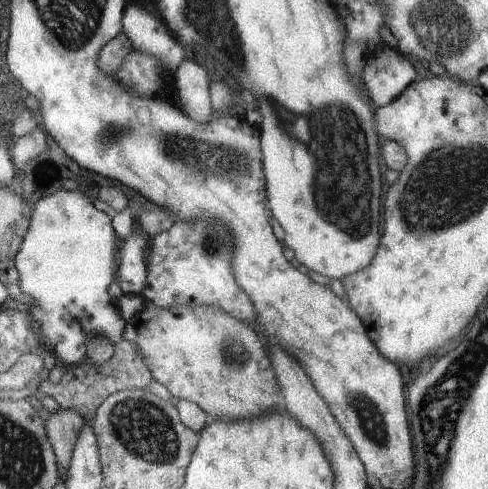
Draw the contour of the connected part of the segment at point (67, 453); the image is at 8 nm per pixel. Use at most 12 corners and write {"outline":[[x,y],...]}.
{"outline":[[60,408],[44,421],[58,466],[68,469],[85,420]]}

